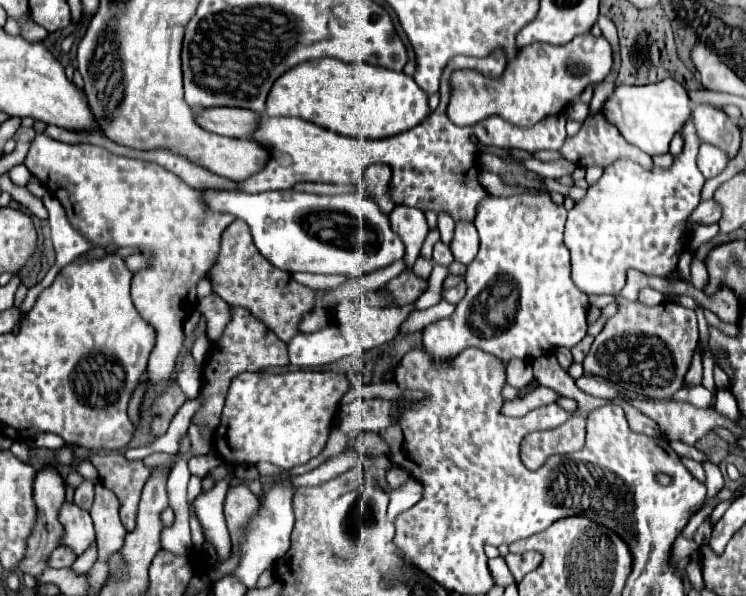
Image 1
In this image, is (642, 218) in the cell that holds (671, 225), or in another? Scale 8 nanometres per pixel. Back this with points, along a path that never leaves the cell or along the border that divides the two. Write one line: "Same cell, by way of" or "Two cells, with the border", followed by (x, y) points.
Same cell, by way of (654, 227)

